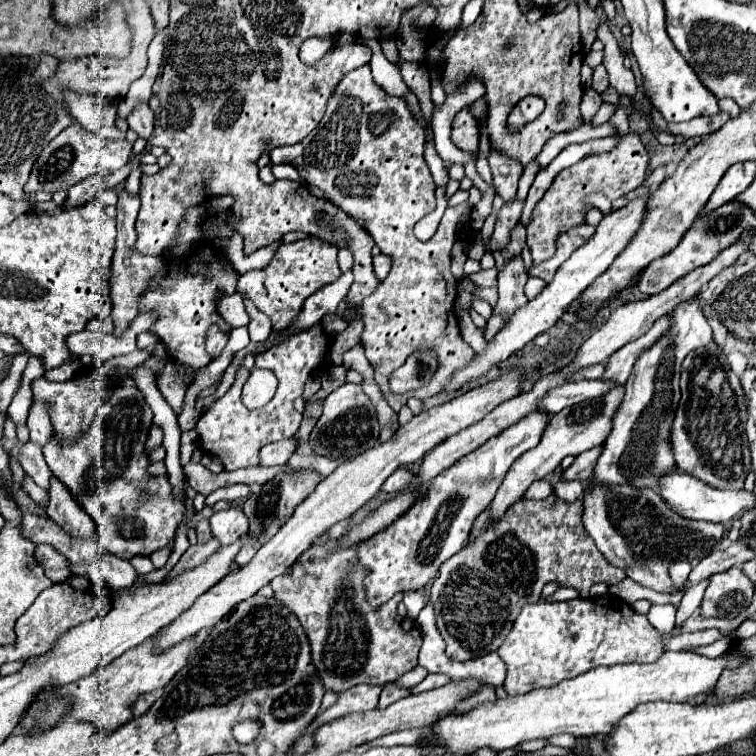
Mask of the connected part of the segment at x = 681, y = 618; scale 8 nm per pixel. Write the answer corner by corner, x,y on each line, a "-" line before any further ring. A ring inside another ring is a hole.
700,581
698,585
690,587
690,591
686,591
686,595
682,597
682,603
678,605
678,613
676,613
676,627
672,633
678,633
682,623
700,607
700,601
702,601
702,595
704,595
704,589
706,589
708,581

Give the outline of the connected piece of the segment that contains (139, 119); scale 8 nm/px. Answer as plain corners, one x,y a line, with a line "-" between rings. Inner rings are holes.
148,103
136,107
126,121
128,121
130,129
132,129
140,139
144,139
144,141
150,139
150,135
152,135
152,131
154,131
154,113
150,111

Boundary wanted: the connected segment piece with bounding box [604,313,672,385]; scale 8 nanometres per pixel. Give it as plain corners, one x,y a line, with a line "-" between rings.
672,313
662,315
662,319
658,319
648,333
644,333
642,337
626,343
622,349
618,349
618,351
606,361
606,373
604,373
604,377
606,377
606,379
614,379
616,383
624,385
624,381
630,377
632,365
636,363
638,355
640,355
642,351
646,351
646,347
652,347
652,345
670,329
670,323
672,323

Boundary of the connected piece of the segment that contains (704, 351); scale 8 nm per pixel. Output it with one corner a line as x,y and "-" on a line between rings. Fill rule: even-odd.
716,343
700,347
684,359
680,387
682,401
672,425
672,451
678,469
716,489
742,489
750,471
750,449
744,433
746,397
738,381
730,381
730,365
724,363

